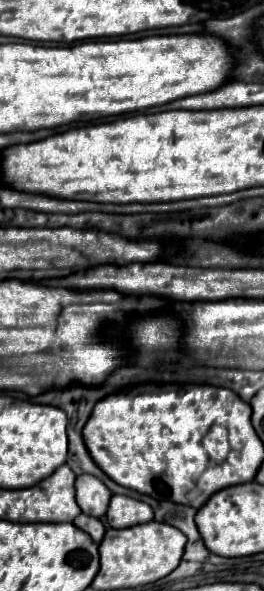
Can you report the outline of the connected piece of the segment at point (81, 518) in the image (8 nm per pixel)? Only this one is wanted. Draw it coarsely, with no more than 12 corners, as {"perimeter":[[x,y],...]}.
{"perimeter":[[78,515],[74,525],[100,543],[104,537],[102,521],[90,515]]}

